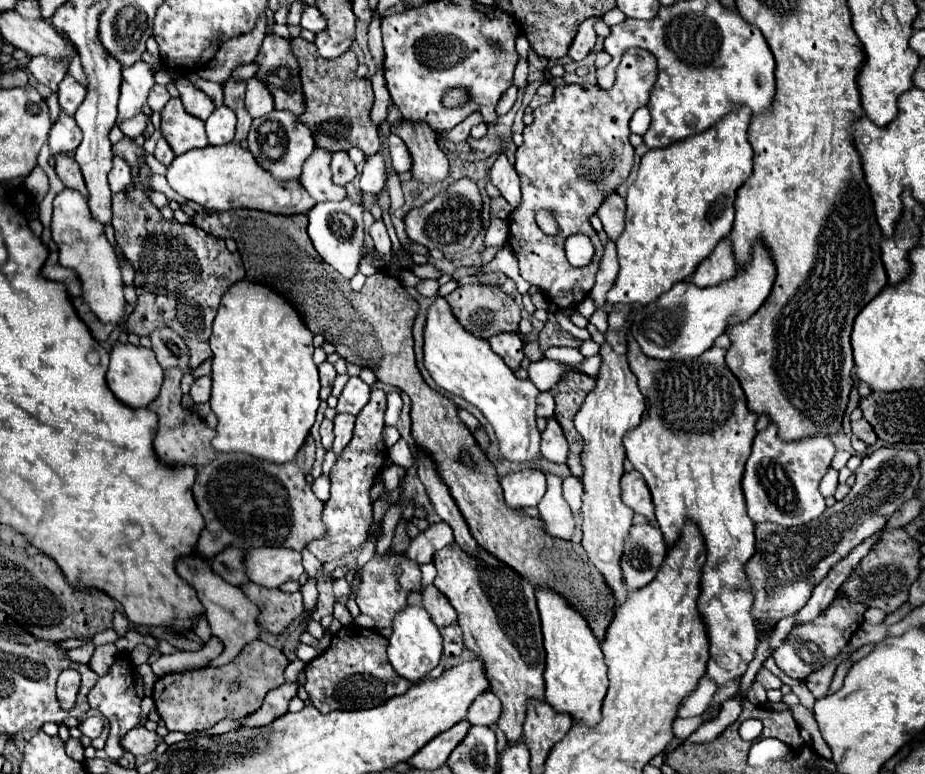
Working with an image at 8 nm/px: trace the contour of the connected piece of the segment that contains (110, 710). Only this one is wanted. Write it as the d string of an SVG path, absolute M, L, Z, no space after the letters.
M123 654L121 658L117 658L117 660L113 662L113 666L109 668L109 672L97 680L97 684L93 686L93 690L91 690L89 696L87 696L91 708L97 710L99 714L103 714L103 716L109 720L109 724L111 724L111 732L109 732L109 738L107 738L105 744L105 752L107 752L109 758L121 758L121 756L123 756L125 750L121 748L119 738L121 738L127 730L135 728L135 726L139 724L139 720L141 720L141 698L137 696L135 680L137 680L137 676L135 676L135 672L133 672L131 658L129 658L127 654Z

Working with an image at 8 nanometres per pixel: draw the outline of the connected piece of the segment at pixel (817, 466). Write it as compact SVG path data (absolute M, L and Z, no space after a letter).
M769 424L753 440L753 452L743 474L743 492L749 518L755 524L773 522L783 528L807 524L823 514L825 498L819 492L819 482L827 474L835 446L827 436L811 436L807 440L783 442L777 436L775 424Z

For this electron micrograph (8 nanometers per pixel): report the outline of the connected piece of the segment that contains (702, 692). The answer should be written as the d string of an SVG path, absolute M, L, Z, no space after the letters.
M701 678L695 692L689 694L681 704L679 704L679 710L677 710L677 716L679 718L689 718L689 716L697 716L701 712L705 712L703 708L709 706L709 702L713 700L717 688L711 680L707 678Z

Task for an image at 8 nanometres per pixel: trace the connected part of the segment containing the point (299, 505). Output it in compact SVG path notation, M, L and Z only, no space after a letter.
M177 368L165 370L161 394L149 404L149 410L159 416L159 430L153 448L161 464L171 468L193 466L197 470L193 496L199 512L205 518L205 528L199 534L195 554L211 560L227 546L273 546L301 552L311 540L323 536L323 502L317 500L305 480L315 460L315 442L307 440L297 452L297 458L287 464L271 464L239 452L215 452L209 444L215 436L215 430L211 430L205 420L193 416L187 408L181 406L181 376L183 374Z

